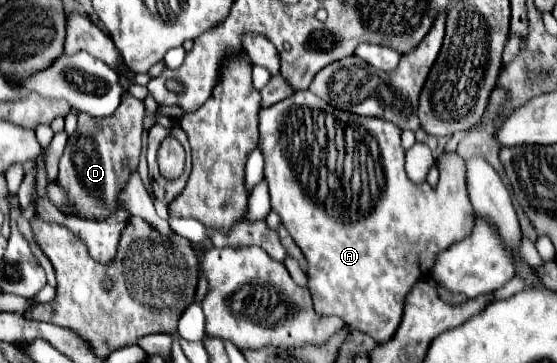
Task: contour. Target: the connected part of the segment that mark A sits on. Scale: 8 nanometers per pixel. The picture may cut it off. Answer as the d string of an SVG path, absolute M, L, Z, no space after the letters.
M297 90L289 98L259 110L259 148L265 156L265 180L269 184L269 194L271 194L271 204L273 210L281 216L283 226L289 230L297 246L303 250L309 262L309 290L313 296L313 304L317 314L321 316L339 316L345 324L359 328L361 332L369 334L375 342L387 342L403 314L403 302L411 286L423 278L437 256L437 252L449 248L453 242L459 242L471 234L471 228L475 226L475 210L469 200L467 192L467 168L465 160L457 156L457 152L441 153L437 159L439 170L439 181L437 188L431 188L429 184L413 184L407 174L405 174L405 152L401 152L401 130L381 118L357 118L357 124L349 124L353 132L353 146L359 152L359 162L361 162L361 178L363 178L363 188L359 196L359 204L367 204L363 214L357 220L343 220L343 218L331 218L317 202L303 190L301 186L301 172L305 164L311 164L311 148L313 142L317 140L317 122L319 122L319 112L335 112L341 116L339 110L333 110L329 104L313 96L309 90Z

